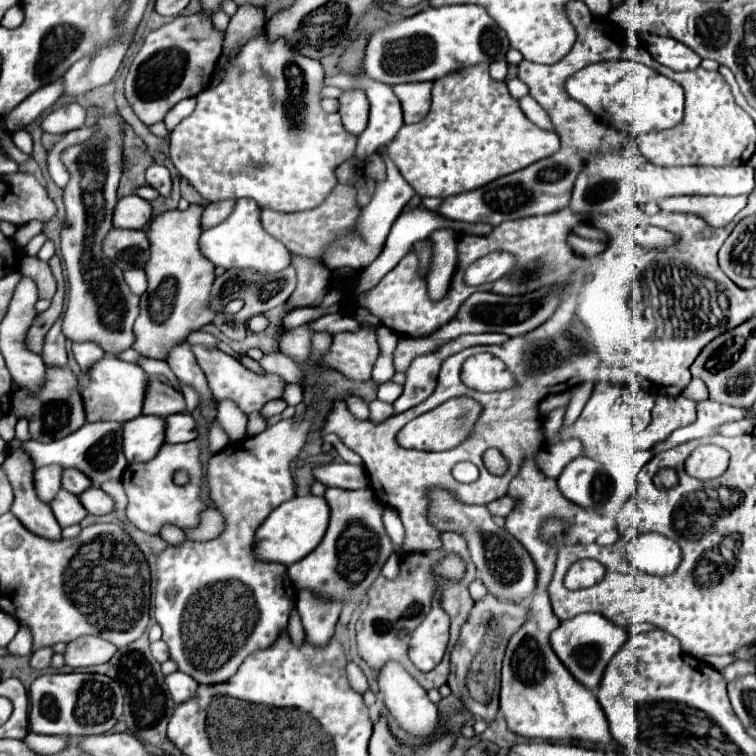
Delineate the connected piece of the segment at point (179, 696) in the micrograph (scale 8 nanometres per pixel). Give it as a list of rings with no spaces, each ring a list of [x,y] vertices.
[[[179,670],[165,676],[165,682],[169,686],[169,692],[171,692],[171,698],[175,700],[175,704],[181,704],[181,702],[187,702],[189,698],[193,698],[199,688],[199,684],[191,676],[187,676]]]

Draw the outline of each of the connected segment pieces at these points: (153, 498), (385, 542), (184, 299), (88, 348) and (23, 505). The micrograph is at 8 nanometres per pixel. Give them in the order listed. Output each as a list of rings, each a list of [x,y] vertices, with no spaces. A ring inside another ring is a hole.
[[[185,442],[185,444],[163,444],[159,454],[143,464],[129,464],[121,478],[125,492],[127,492],[127,518],[143,532],[159,536],[159,530],[165,524],[173,524],[181,530],[189,530],[199,526],[201,518],[201,506],[207,502],[201,496],[203,490],[203,466],[199,460],[199,444]],[[175,470],[187,470],[191,480],[187,486],[173,484],[173,472]]]
[[[327,488],[325,500],[331,504],[329,530],[321,544],[303,560],[291,564],[289,578],[295,588],[307,588],[323,598],[341,602],[359,602],[373,580],[381,574],[383,564],[393,554],[391,538],[383,526],[383,504],[375,500],[371,488],[367,490],[343,490]]]
[[[191,204],[185,212],[171,210],[171,212],[159,214],[157,218],[151,220],[147,228],[147,236],[151,242],[151,258],[145,266],[149,286],[147,286],[147,292],[141,296],[141,314],[135,320],[135,344],[133,344],[133,348],[141,356],[165,360],[173,346],[181,344],[191,332],[201,330],[203,326],[211,324],[215,318],[215,312],[209,306],[211,286],[215,282],[215,266],[209,264],[209,268],[201,268],[207,262],[203,252],[199,252],[199,236],[203,232],[203,228],[199,226],[201,214],[203,214],[203,206]]]
[[[93,342],[73,344],[73,354],[75,354],[75,360],[77,360],[81,372],[87,372],[95,362],[99,362],[103,358],[103,350]]]
[[[9,452],[3,462],[3,470],[13,486],[13,504],[11,512],[27,526],[33,534],[45,536],[49,540],[61,538],[61,526],[57,524],[51,506],[39,500],[33,484],[31,460],[27,460],[27,452]]]

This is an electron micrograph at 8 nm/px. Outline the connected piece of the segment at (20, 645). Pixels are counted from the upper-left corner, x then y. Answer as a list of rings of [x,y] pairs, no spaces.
[[[19,624],[19,632],[7,646],[11,654],[15,656],[29,656],[33,652],[33,640],[31,640],[31,630],[25,624]]]

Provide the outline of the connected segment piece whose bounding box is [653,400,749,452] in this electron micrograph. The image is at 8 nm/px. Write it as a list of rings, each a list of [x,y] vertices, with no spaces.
[[[711,400],[699,402],[697,410],[699,410],[699,416],[697,416],[695,424],[689,424],[687,428],[675,430],[671,434],[671,438],[661,442],[653,452],[661,452],[661,450],[667,450],[667,448],[673,448],[673,446],[683,444],[687,440],[695,440],[695,438],[703,438],[703,436],[713,436],[713,434],[717,434],[717,428],[721,424],[743,420],[747,416],[747,412],[749,412],[745,408],[733,408],[733,406],[711,402]]]

